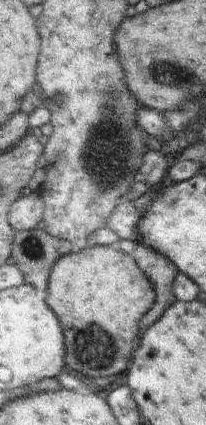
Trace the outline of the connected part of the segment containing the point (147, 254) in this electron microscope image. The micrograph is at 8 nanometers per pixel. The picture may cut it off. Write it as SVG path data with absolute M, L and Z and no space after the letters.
M144 243L137 244L135 251L130 255L140 267L140 271L150 279L154 286L154 305L141 317L140 321L140 329L146 329L148 325L160 319L166 309L176 301L172 286L176 273L179 271L174 263L170 263L170 259L166 259L164 255L160 255L158 251L150 249Z

